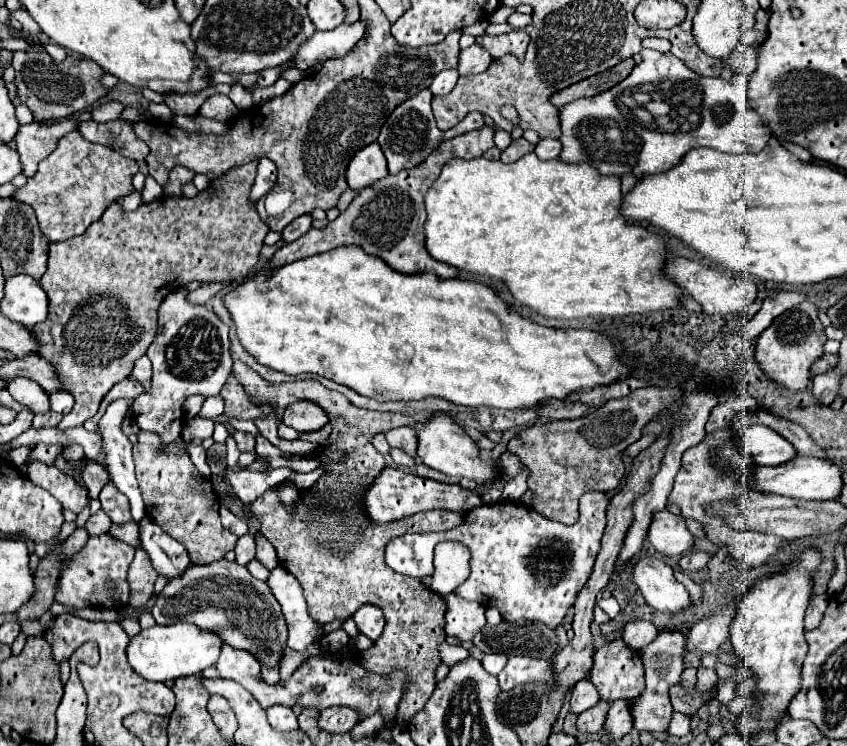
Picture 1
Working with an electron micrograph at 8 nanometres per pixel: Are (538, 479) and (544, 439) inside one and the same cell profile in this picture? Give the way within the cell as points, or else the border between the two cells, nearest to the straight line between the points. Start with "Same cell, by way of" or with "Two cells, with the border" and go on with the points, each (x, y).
Same cell, by way of (541, 458)

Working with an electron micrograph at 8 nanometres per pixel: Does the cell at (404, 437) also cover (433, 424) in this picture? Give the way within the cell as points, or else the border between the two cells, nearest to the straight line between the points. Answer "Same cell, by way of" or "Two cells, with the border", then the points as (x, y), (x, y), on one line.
Two cells, with the border (415, 428), (418, 442), (417, 455)

